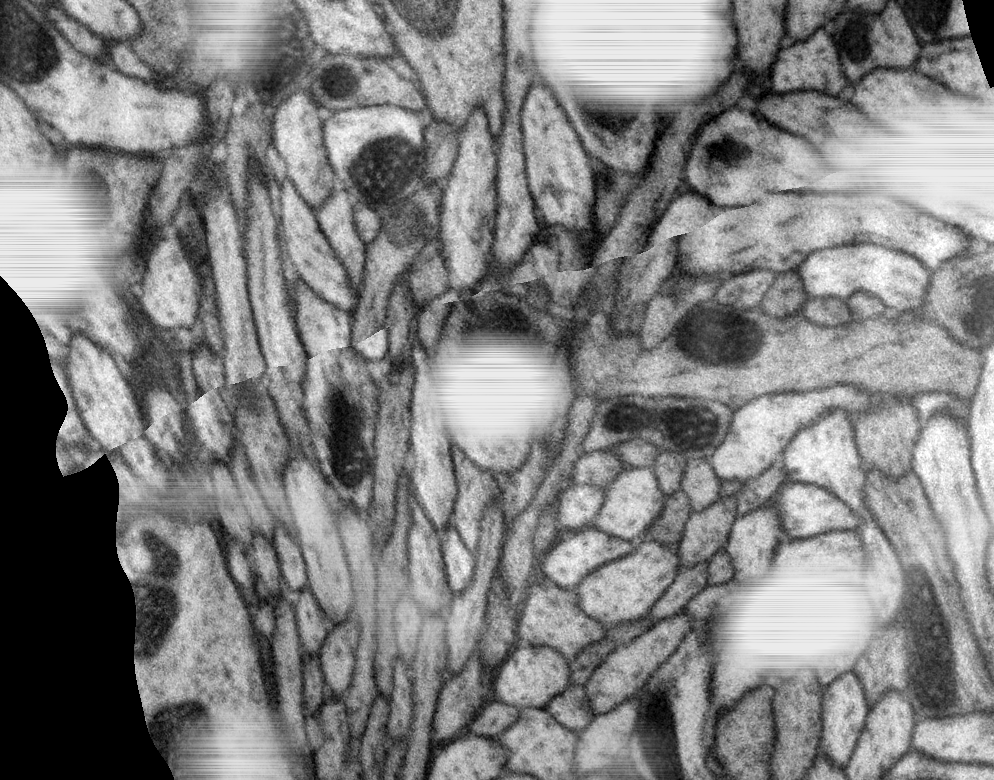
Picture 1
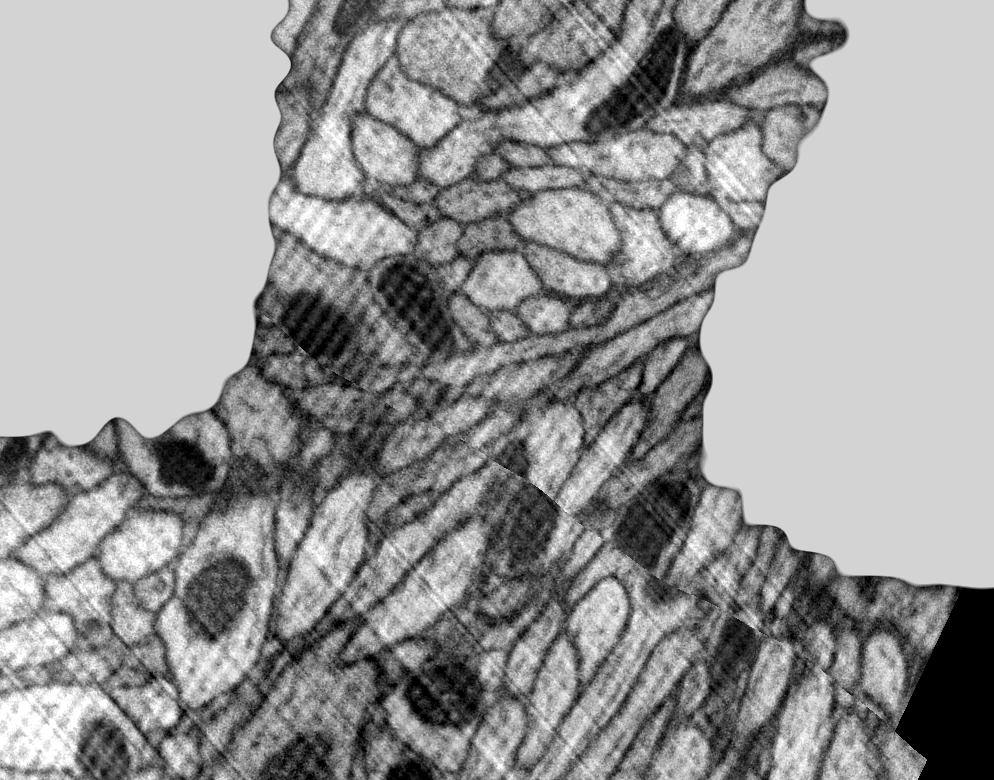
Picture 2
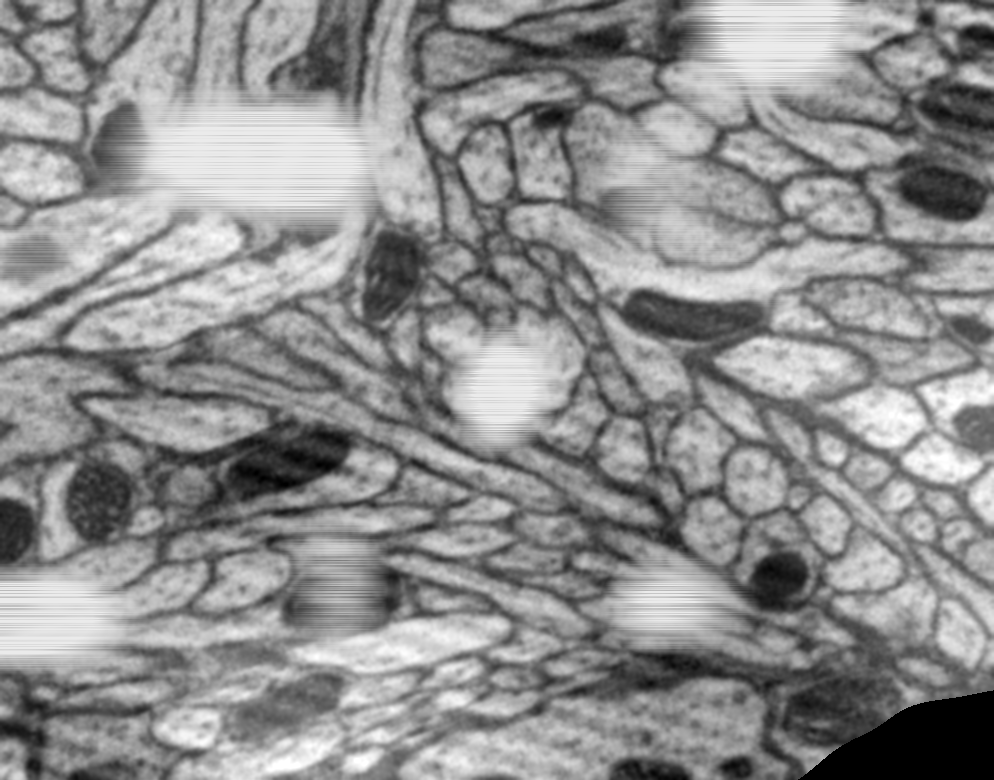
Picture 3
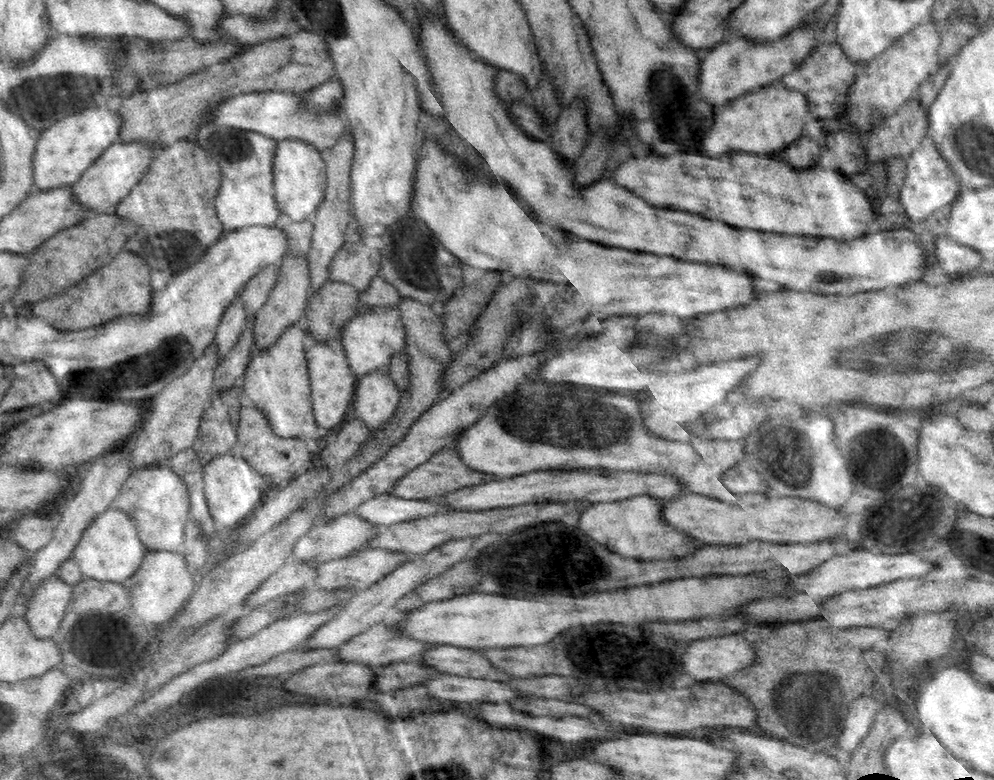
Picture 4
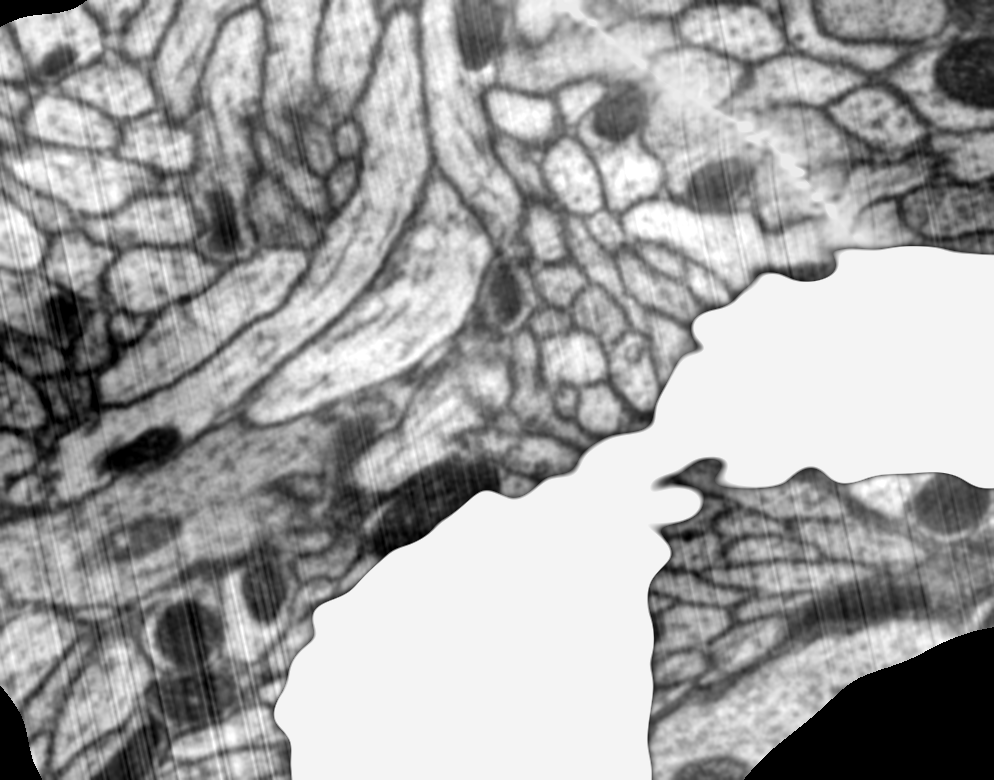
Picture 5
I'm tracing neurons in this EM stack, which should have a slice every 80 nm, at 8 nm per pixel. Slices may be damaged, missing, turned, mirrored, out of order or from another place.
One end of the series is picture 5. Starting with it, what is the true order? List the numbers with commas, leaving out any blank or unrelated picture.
5, 4, 3, 2, 1

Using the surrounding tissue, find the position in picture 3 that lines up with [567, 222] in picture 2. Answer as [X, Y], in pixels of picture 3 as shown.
[550, 342]

